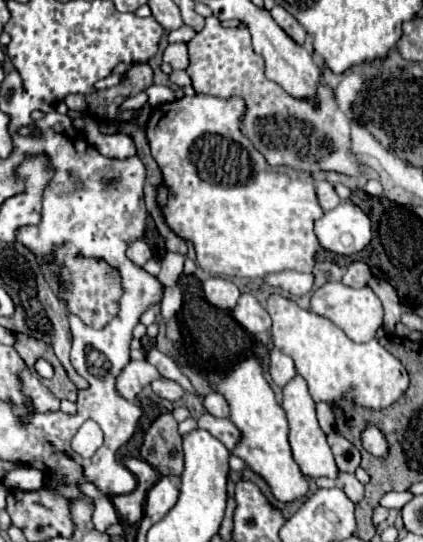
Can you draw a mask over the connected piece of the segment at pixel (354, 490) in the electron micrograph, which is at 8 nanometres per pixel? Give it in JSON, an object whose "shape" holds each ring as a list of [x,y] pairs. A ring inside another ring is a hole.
{"shape":[[[341,472],[337,480],[317,478],[315,482],[317,482],[319,488],[341,488],[353,504],[359,504],[359,502],[363,500],[363,494],[365,494],[363,484],[361,484],[353,474],[345,474],[345,472]]]}

